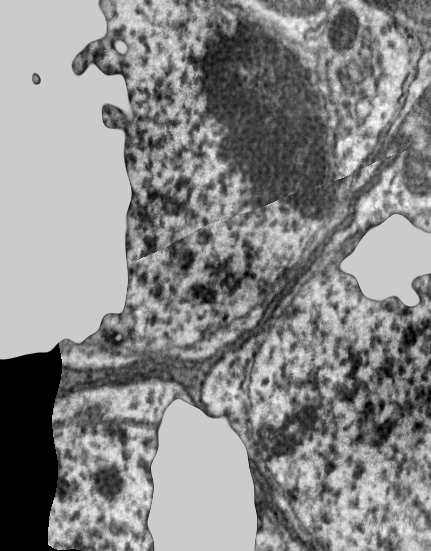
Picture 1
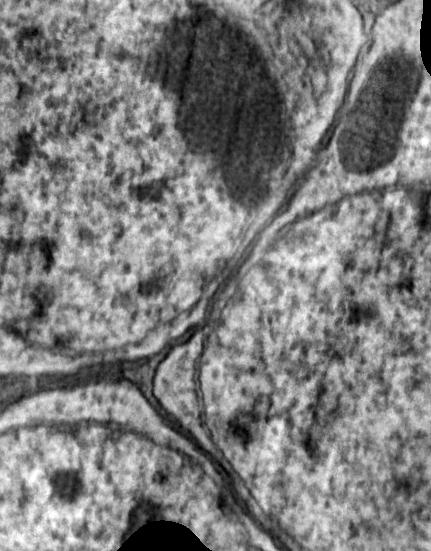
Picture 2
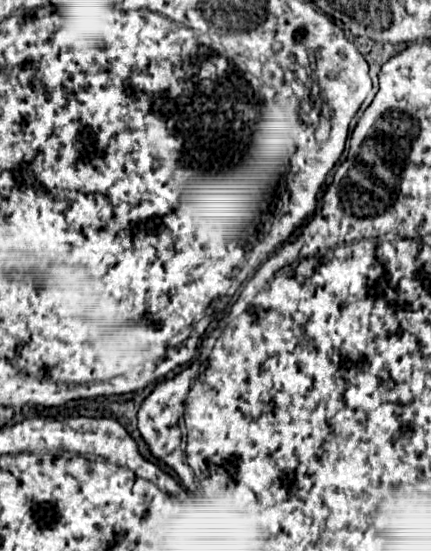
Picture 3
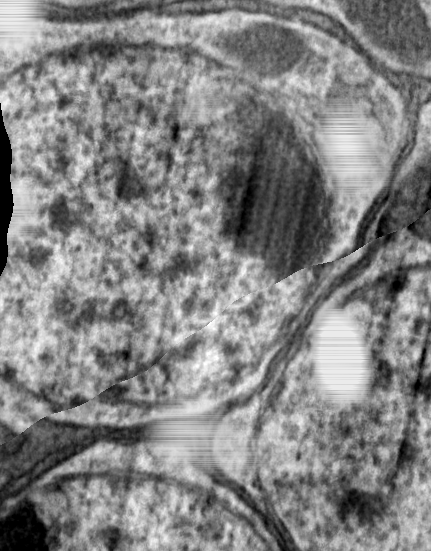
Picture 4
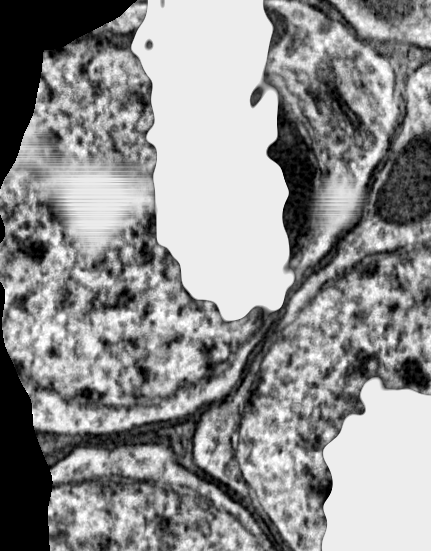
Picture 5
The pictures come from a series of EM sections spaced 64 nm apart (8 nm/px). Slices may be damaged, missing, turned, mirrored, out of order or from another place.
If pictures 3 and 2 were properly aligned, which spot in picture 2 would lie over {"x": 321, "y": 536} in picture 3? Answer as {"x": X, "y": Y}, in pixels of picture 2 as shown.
{"x": 342, "y": 491}

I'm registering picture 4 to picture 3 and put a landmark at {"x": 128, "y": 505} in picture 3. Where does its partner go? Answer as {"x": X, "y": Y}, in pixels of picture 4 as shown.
{"x": 199, "y": 527}

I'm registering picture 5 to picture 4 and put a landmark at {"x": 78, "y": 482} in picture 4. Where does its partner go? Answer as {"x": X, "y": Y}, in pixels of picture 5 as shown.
{"x": 63, "y": 490}

